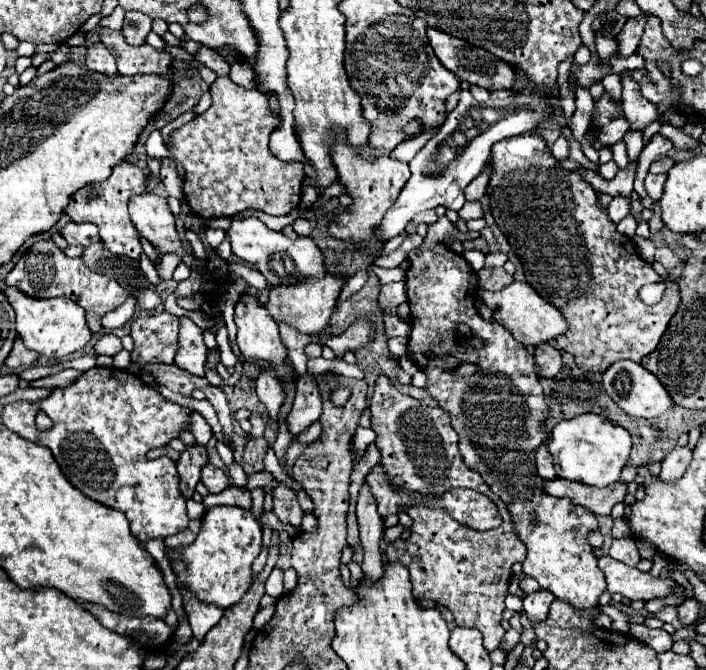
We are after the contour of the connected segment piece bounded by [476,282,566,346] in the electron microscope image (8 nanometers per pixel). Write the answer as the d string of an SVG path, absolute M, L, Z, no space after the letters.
M512 282L510 286L506 286L500 292L478 290L476 294L492 310L494 320L498 324L502 324L524 346L528 346L528 344L538 346L538 344L550 342L566 332L566 320L562 318L560 310L556 310L552 304L548 304L544 298L540 298L536 294L536 290L526 282Z

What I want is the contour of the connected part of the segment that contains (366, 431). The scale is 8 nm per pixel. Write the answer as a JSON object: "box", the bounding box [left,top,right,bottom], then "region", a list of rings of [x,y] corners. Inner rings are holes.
{"box":[354,428,376,456],"region":[[[358,428],[356,434],[354,434],[354,446],[356,446],[358,454],[362,456],[364,450],[366,450],[366,446],[372,444],[374,440],[376,440],[376,432],[372,428]]]}

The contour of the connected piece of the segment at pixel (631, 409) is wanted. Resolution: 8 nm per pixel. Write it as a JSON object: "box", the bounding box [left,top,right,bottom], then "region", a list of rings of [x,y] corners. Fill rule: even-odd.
{"box":[602,360,672,418],"region":[[[618,360],[614,362],[606,372],[604,372],[604,380],[602,380],[606,392],[610,398],[614,398],[614,402],[628,414],[634,418],[654,418],[654,416],[662,416],[670,406],[672,406],[672,398],[666,392],[666,388],[658,382],[658,378],[654,378],[654,374],[650,374],[648,370],[644,370],[642,364],[638,362],[630,362],[630,360]]]}

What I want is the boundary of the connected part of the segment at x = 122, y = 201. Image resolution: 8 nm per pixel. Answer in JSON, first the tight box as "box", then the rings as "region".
{"box":[66,162,146,258],"region":[[[120,162],[118,166],[114,166],[112,174],[108,180],[98,182],[96,184],[96,194],[92,194],[94,186],[86,186],[84,190],[80,190],[78,194],[72,196],[66,214],[74,220],[74,222],[92,222],[100,228],[100,238],[104,242],[104,246],[118,256],[130,256],[130,258],[140,258],[142,246],[140,246],[140,238],[138,232],[134,230],[134,224],[130,222],[128,216],[128,200],[134,194],[142,194],[146,190],[146,176],[144,172],[132,164],[132,162]]]}

